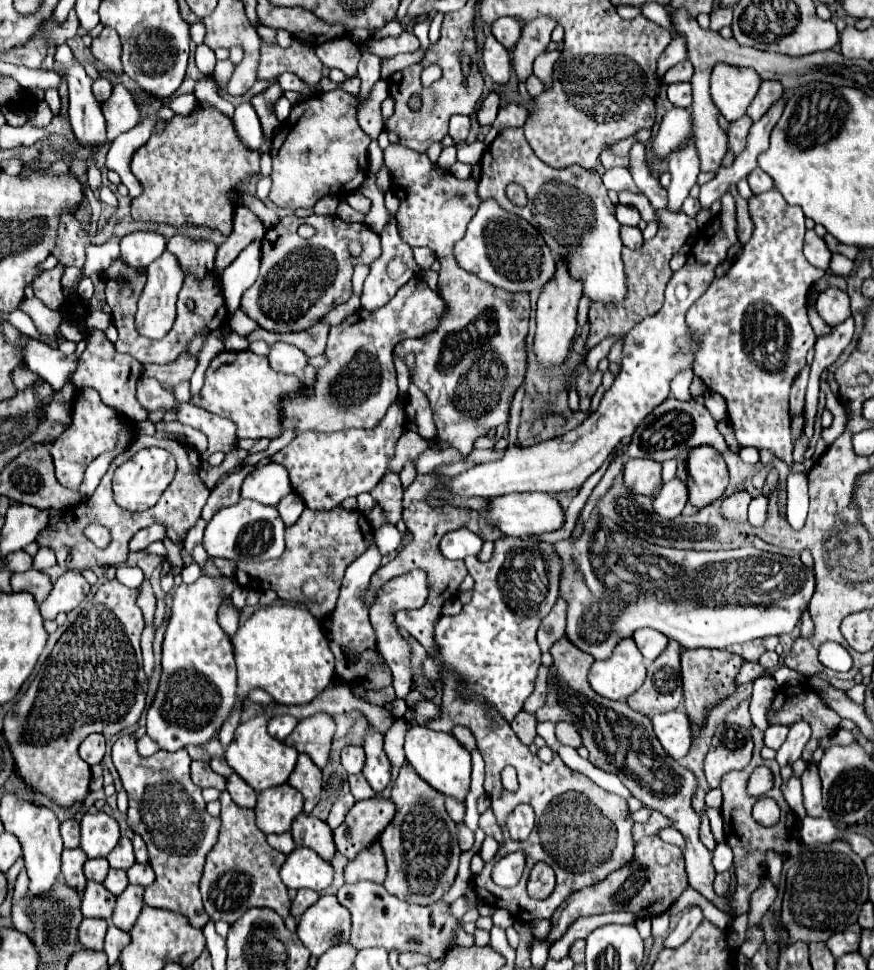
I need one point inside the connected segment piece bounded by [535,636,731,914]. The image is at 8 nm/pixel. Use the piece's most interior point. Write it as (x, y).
(629, 748)

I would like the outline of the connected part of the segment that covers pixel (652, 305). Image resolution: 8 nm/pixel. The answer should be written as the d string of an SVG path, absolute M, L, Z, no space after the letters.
M659 210L659 232L655 238L647 240L641 248L631 250L631 248L623 248L623 262L625 262L625 276L627 276L627 296L625 302L621 302L621 306L601 306L601 302L593 302L591 310L589 310L589 336L587 336L587 344L585 344L585 352L589 352L591 348L595 348L597 344L605 338L605 336L619 336L619 334L627 334L635 324L639 324L643 318L653 316L661 310L663 306L663 292L665 286L671 278L671 268L669 268L669 260L673 258L673 254L679 252L679 248L687 242L691 232L697 232L697 222L695 218L689 218L683 212L677 214L669 214L669 210Z

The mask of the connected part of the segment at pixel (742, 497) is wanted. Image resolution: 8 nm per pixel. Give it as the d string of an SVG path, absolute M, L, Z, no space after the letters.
M747 490L735 492L721 502L721 516L729 522L747 522L749 502L751 502L751 494Z

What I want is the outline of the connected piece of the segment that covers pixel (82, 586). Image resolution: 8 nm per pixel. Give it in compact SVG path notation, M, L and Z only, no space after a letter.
M69 570L59 576L53 584L49 598L39 606L45 620L55 620L59 612L71 612L77 608L89 594L89 584L81 572Z

